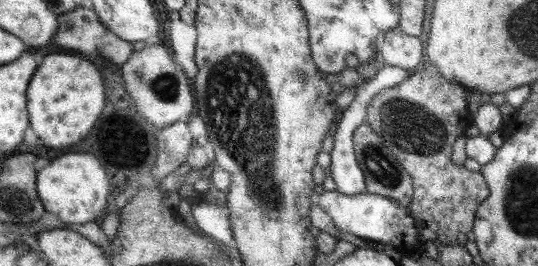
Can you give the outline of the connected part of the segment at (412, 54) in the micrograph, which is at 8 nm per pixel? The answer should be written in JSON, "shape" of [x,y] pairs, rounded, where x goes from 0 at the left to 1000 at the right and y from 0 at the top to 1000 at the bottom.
{"shape":[[[740,102],[712,128],[704,199],[712,248],[738,248],[758,271],[781,259],[781,226],[788,214],[777,139],[757,132]]]}

